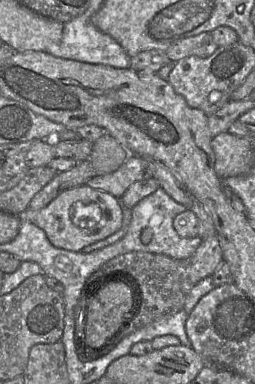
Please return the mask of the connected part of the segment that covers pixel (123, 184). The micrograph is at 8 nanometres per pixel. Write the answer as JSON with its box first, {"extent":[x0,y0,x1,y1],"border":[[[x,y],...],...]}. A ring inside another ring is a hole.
{"extent":[85,154,148,198],"border":[[[131,154],[114,172],[96,175],[85,184],[120,198],[128,187],[136,181],[148,177],[146,173],[146,158]]]}

